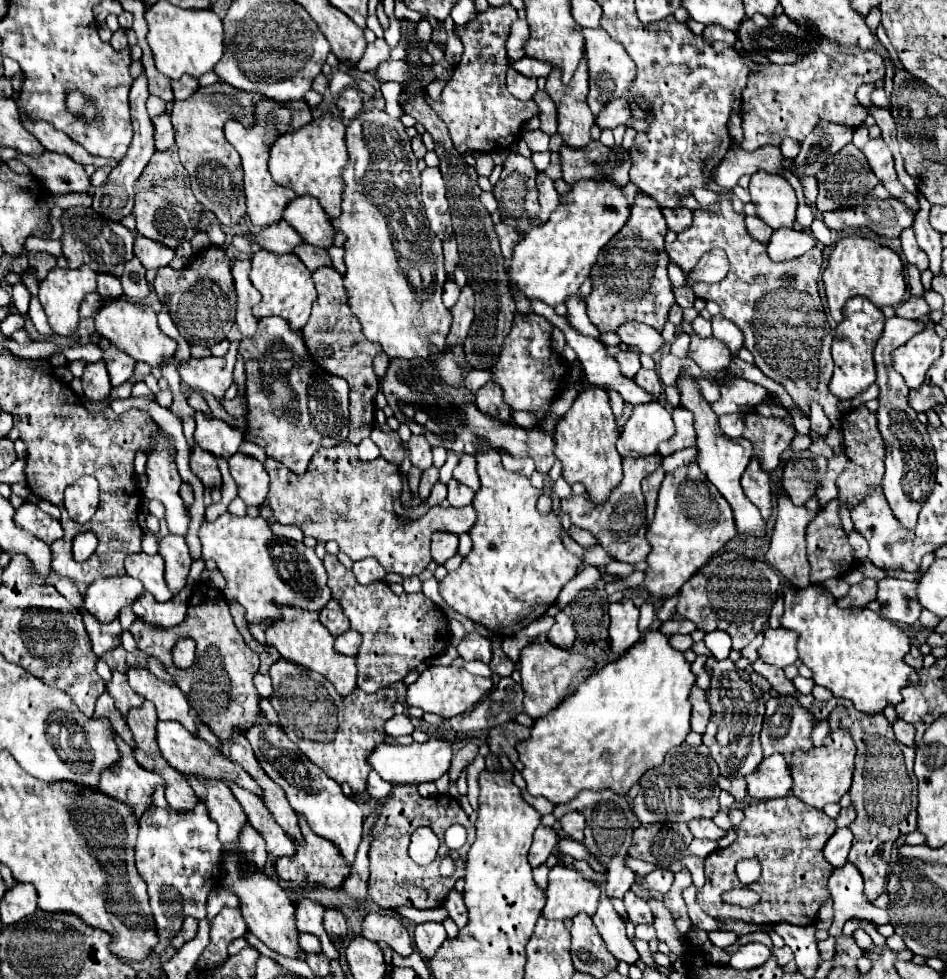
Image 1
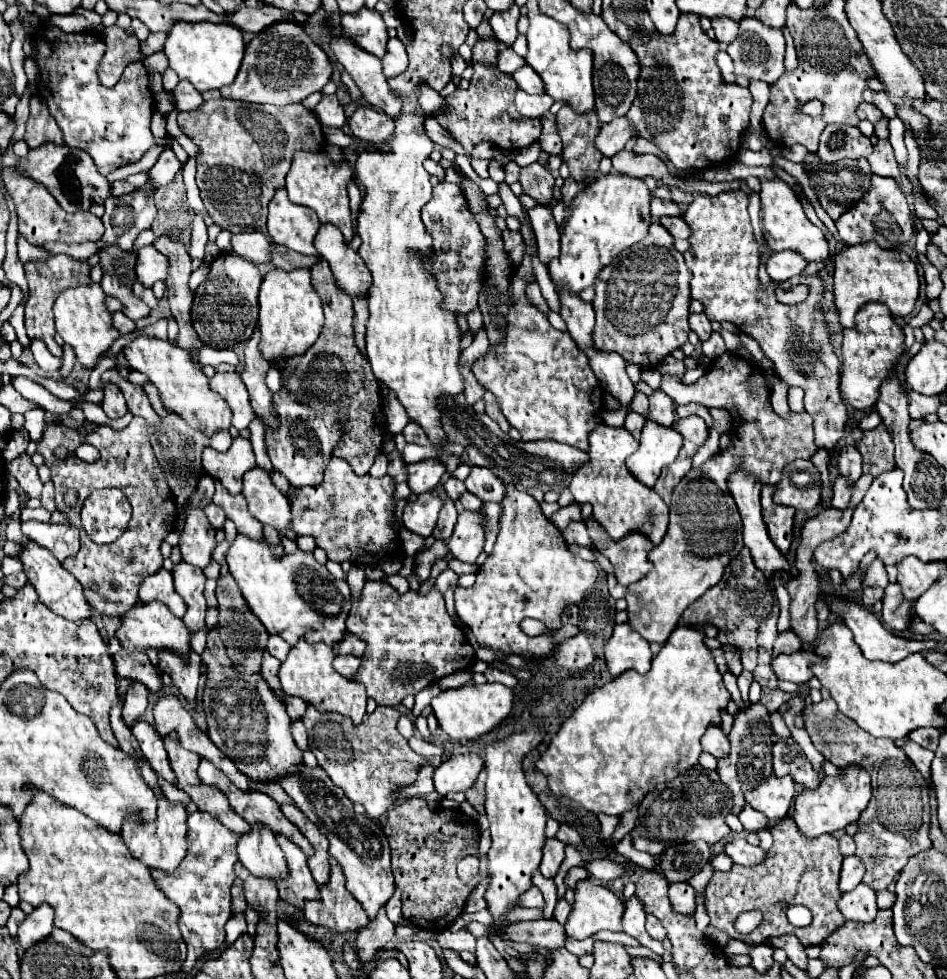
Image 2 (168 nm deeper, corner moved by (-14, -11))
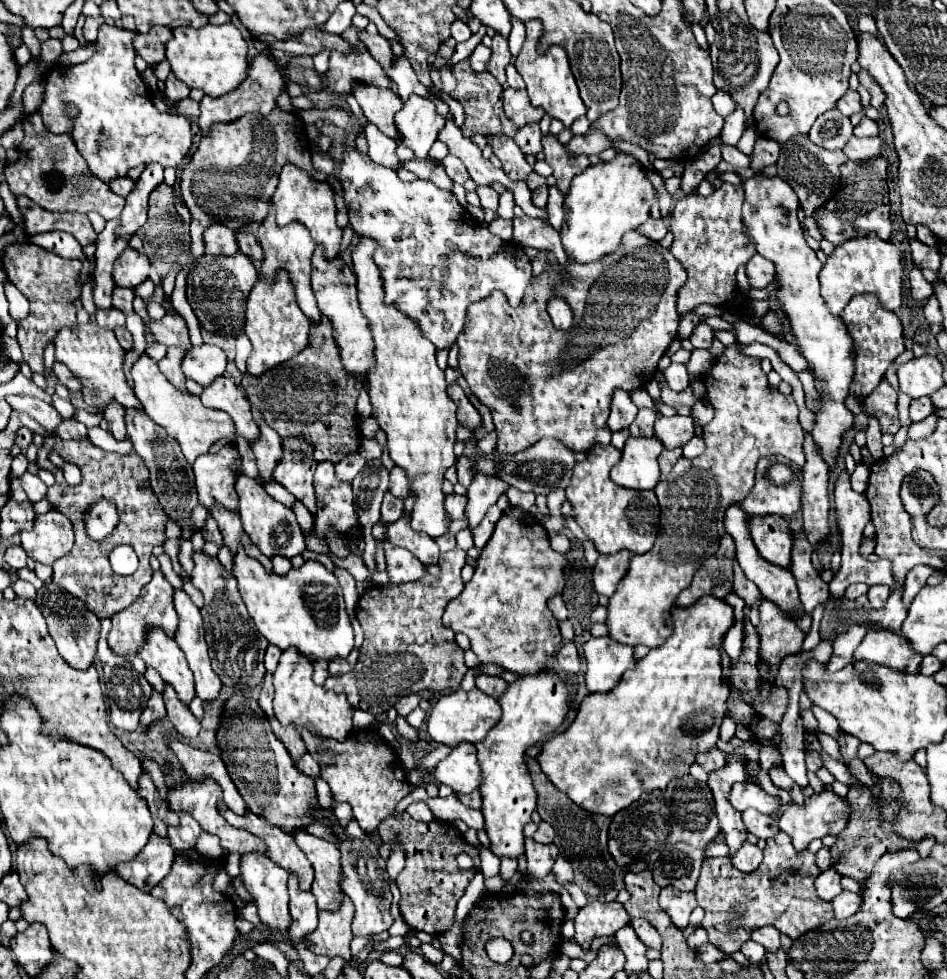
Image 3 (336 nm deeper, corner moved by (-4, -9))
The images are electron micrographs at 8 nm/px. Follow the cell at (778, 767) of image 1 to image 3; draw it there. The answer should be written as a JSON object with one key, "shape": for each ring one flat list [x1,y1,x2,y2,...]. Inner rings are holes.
{"shape":[[742,782,742,784,736,784,732,786,732,792,730,792,730,804,742,812,746,808,756,808,758,812,762,814,772,814,780,808,780,798,778,796,770,796,766,794,760,786,756,784,750,784,750,782]]}

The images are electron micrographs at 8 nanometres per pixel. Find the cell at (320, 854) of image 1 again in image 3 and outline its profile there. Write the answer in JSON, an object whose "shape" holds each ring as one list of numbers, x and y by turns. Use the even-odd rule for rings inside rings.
{"shape":[[342,898,338,910,320,910,318,928,306,936,310,942,308,950,324,956,340,956,346,962,350,960,350,940,354,938,350,924,354,918,354,906,350,898]]}

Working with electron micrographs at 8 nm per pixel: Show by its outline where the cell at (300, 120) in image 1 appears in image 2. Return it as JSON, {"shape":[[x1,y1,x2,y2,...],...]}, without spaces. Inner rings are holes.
{"shape":[[212,100,206,102,198,110,180,112,178,114,180,128,200,146,200,156,196,158,196,184,200,188,202,202,206,212,212,216,214,224,232,234,238,232,254,232,266,226,268,204,278,188,284,188,284,178,290,170,290,162,296,150,320,152,324,134,322,126,312,110,306,110,302,104,294,106,258,106,258,104,242,104,236,100]]}

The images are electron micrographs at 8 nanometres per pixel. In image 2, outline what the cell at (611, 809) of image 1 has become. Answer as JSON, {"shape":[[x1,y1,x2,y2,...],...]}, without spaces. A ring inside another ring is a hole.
{"shape":[[630,898,626,902,626,912,622,917,623,931,634,937,642,946,650,948,654,954,663,954,664,948,662,942,656,942,648,936,645,929,646,913,642,904,638,904,638,898]]}

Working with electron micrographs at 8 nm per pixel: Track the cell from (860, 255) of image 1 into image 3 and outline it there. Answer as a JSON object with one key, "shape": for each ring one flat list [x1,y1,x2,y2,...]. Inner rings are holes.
{"shape":[[876,234,852,238,836,246,836,250,828,256,820,272,822,296,828,304,828,310,836,316,840,316,842,308,852,296,864,292,874,292,886,310,896,312,902,304,902,272,902,254,892,242,880,240]]}

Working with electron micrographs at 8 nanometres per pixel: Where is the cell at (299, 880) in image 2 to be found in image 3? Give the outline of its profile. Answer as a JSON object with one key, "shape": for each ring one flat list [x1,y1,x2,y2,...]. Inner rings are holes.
{"shape":[[290,874,288,892,290,892,290,918,292,918,290,938,294,942,300,942,318,924,316,898,312,898,310,890,308,892,300,890,300,884,296,882,296,874]]}

